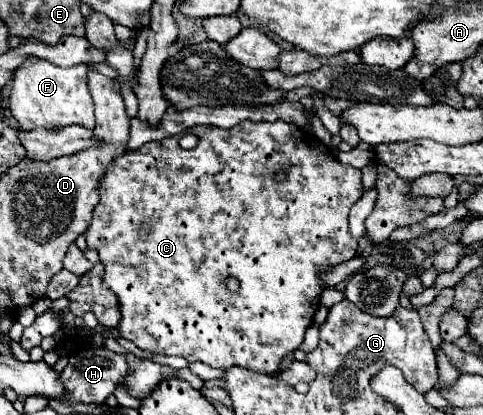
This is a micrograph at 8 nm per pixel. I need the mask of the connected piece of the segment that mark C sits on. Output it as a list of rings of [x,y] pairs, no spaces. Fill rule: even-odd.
[[[244,121],[232,129],[206,125],[206,127],[190,127],[188,133],[194,133],[200,137],[198,147],[192,151],[184,151],[178,145],[178,137],[168,137],[168,159],[162,157],[164,147],[160,141],[146,143],[144,147],[136,149],[136,155],[126,153],[126,155],[118,155],[116,159],[112,159],[112,163],[108,165],[108,171],[104,171],[100,179],[100,203],[96,205],[94,217],[84,233],[86,243],[90,249],[98,251],[100,261],[106,269],[104,283],[118,297],[120,315],[122,315],[118,323],[118,333],[122,337],[134,341],[140,349],[148,349],[148,351],[164,353],[164,355],[180,355],[188,363],[202,361],[218,369],[240,365],[240,367],[254,369],[258,373],[274,375],[280,369],[282,359],[302,345],[304,333],[312,325],[314,313],[320,305],[320,295],[324,291],[322,273],[356,257],[358,243],[348,231],[348,211],[364,191],[362,181],[360,181],[362,173],[354,167],[346,167],[338,163],[336,157],[328,151],[328,147],[320,139],[284,121],[274,121],[274,123]],[[280,169],[288,171],[288,181],[278,185],[274,181],[274,173]],[[228,275],[238,277],[240,289],[237,292],[228,291],[226,287]]]

